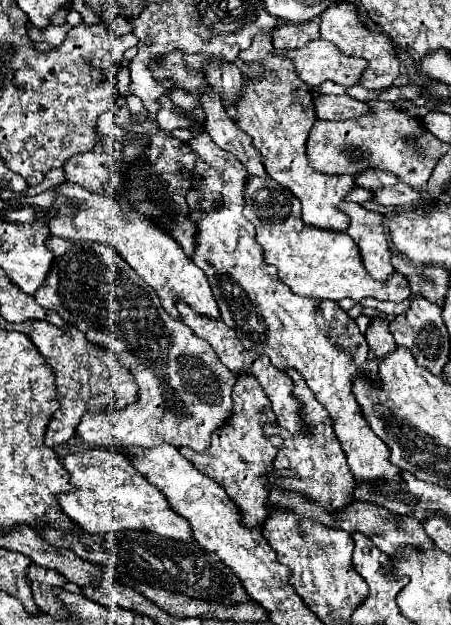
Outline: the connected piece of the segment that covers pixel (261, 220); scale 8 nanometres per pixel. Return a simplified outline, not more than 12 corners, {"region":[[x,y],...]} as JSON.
{"region":[[249,177],[243,215],[265,261],[303,297],[405,301],[353,239],[301,219],[299,199]]}

